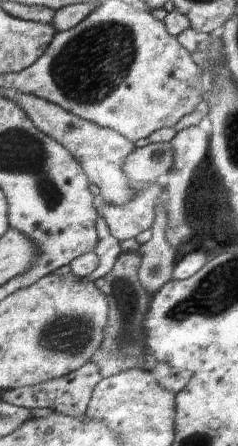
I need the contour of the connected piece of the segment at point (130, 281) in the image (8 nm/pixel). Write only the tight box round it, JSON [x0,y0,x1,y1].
[93,252,152,376]

